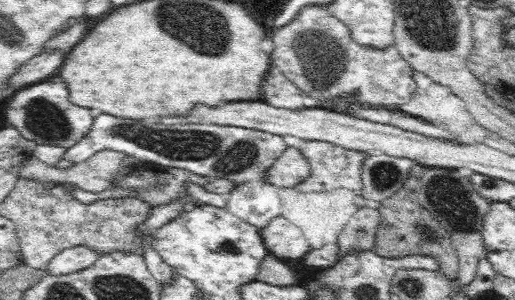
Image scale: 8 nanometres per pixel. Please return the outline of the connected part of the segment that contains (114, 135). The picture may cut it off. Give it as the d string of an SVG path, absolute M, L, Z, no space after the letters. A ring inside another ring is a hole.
M96 113L91 128L70 148L63 158L80 163L95 152L117 151L134 156L140 163L180 168L210 180L224 178L236 184L225 196L226 209L247 224L265 228L279 216L281 200L267 181L267 170L287 148L283 137L269 132L216 124L159 124L154 120L133 120Z

